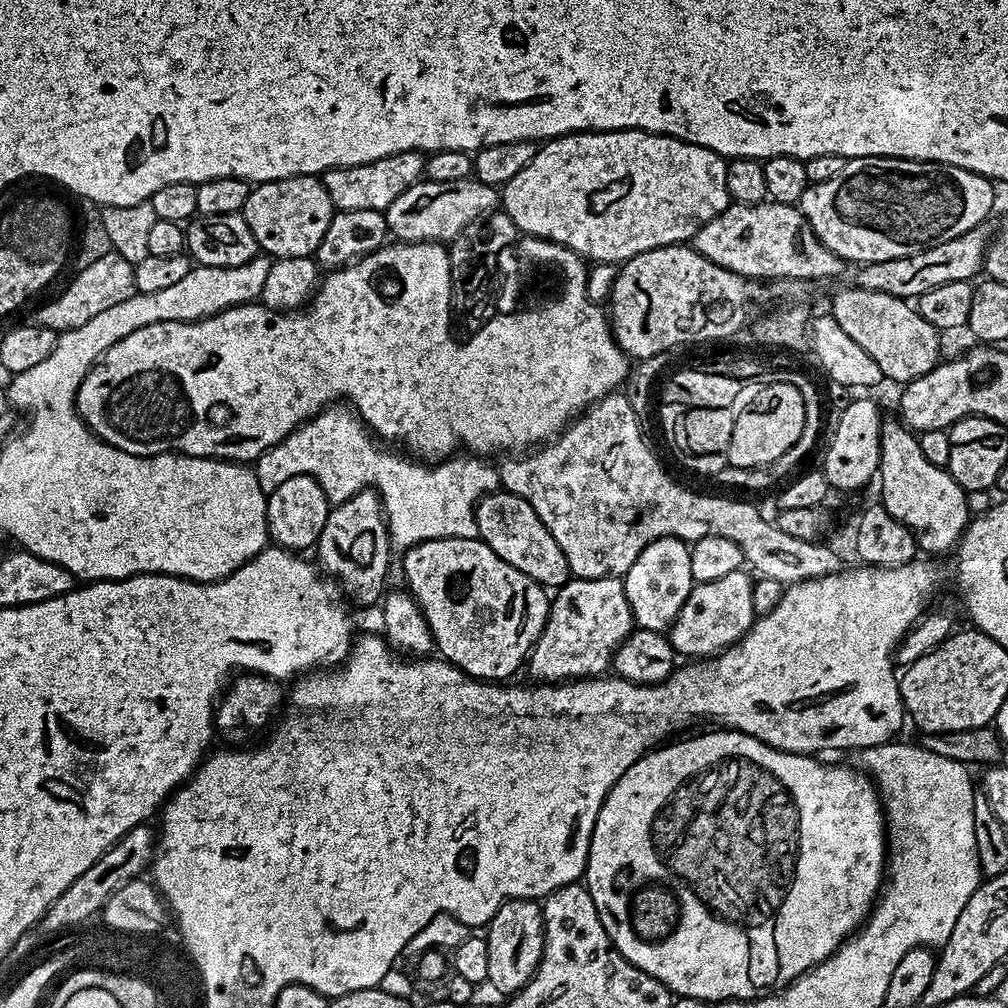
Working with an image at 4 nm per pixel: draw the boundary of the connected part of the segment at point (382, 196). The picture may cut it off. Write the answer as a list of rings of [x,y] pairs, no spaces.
[[[417,150],[401,152],[395,156],[383,156],[374,162],[366,162],[349,168],[332,168],[323,173],[324,189],[330,194],[333,209],[378,210],[387,213],[390,202],[398,198],[410,186],[414,186],[425,175],[426,156]]]

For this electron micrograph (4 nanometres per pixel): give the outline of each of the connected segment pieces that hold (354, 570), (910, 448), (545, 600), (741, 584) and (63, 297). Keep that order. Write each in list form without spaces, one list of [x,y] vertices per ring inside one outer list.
[[[375,490],[354,494],[346,502],[335,505],[322,526],[320,539],[314,545],[319,567],[341,589],[348,591],[347,599],[353,605],[372,604],[385,595],[384,583],[388,580],[388,559],[394,555],[388,539],[388,521],[384,519],[384,505]]]
[[[899,418],[881,419],[880,422],[880,471],[878,473],[878,484],[880,480],[879,503],[898,522],[902,522],[910,531],[916,533],[916,546],[921,553],[948,552],[951,553],[956,545],[960,543],[960,536],[968,526],[970,511],[968,512],[968,500],[964,489],[954,482],[947,468],[939,468],[931,462],[926,462],[922,454],[917,433],[911,431],[907,424]]]
[[[476,537],[428,539],[403,553],[402,568],[409,593],[419,602],[430,626],[437,653],[469,677],[487,683],[501,683],[525,665],[528,654],[545,628],[551,599],[547,589],[528,574],[498,558],[484,540]]]
[[[744,570],[726,574],[726,578],[718,578],[715,582],[693,583],[686,602],[682,602],[682,610],[678,610],[678,618],[666,633],[677,657],[711,658],[739,642],[757,619],[753,583],[753,577]]]
[[[110,251],[102,254],[98,262],[90,262],[90,266],[80,268],[77,276],[57,294],[53,300],[48,300],[34,316],[35,323],[46,326],[56,333],[69,332],[90,318],[102,314],[102,310],[110,310],[118,302],[126,302],[126,298],[136,295],[136,282],[134,280],[134,266],[126,262],[116,252]]]

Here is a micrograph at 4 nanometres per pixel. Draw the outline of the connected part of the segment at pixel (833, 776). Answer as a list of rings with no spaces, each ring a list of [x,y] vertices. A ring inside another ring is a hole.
[[[716,730],[720,732],[704,732],[701,736],[692,736],[689,740],[677,739],[675,742],[665,743],[655,750],[649,751],[610,790],[610,794],[604,800],[602,810],[596,819],[594,834],[590,842],[588,851],[588,866],[586,869],[586,887],[590,898],[594,898],[594,906],[602,918],[602,926],[606,934],[612,940],[612,945],[616,947],[622,955],[638,970],[658,978],[676,996],[689,996],[690,998],[702,998],[709,1002],[723,1002],[726,1000],[759,1000],[760,997],[769,995],[779,989],[787,988],[792,981],[799,976],[805,976],[812,968],[816,968],[826,958],[830,958],[840,949],[840,945],[859,929],[860,925],[868,918],[868,913],[872,911],[886,880],[886,821],[884,810],[880,803],[880,794],[877,785],[863,771],[855,767],[843,768],[840,764],[823,764],[823,759],[815,755],[800,756],[796,752],[783,752],[777,748],[771,748],[769,744],[764,744],[758,738],[747,736],[745,732],[735,730]]]

